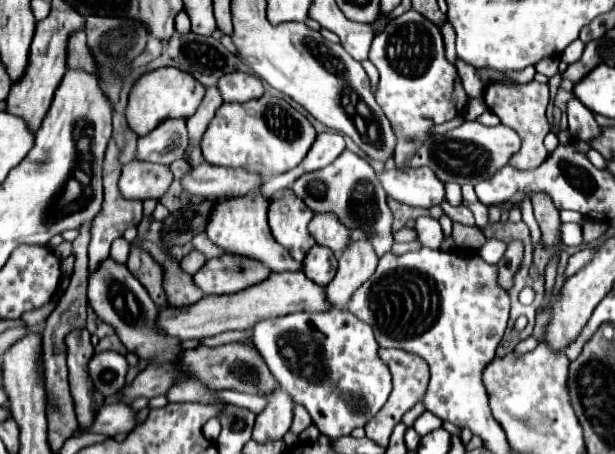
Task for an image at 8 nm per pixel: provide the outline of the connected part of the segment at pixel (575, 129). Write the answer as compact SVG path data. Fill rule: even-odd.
M573 97L567 103L567 119L569 119L569 133L575 139L589 141L591 137L595 137L595 133L599 133L599 125L595 123L593 113L577 97Z

